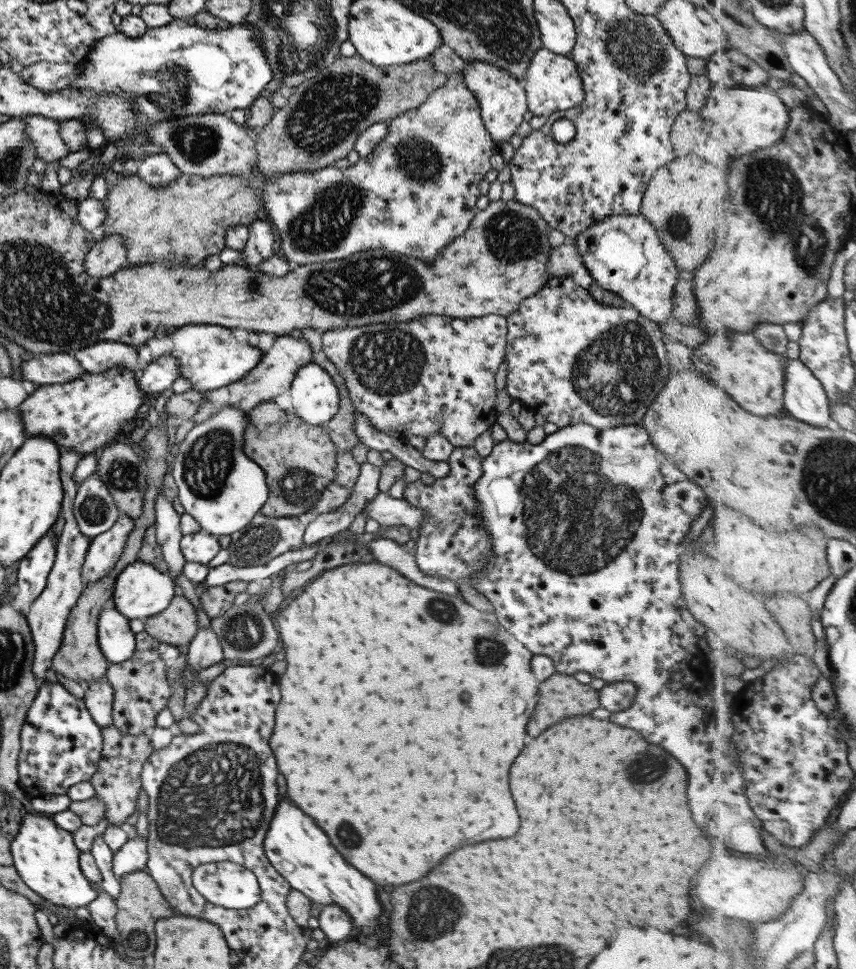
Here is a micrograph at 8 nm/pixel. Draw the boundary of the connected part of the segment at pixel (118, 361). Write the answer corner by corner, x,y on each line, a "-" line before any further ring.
103,341
76,351
75,357
88,373
106,372
113,366
127,368
134,373
141,373
138,369
137,347
134,345

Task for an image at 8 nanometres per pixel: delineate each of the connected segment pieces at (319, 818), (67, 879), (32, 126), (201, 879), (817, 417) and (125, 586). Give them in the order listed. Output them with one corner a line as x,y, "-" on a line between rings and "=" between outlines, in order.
375,561
368,564
350,563
325,570
294,594
274,618
288,666
280,682
282,702
276,710
276,726
270,746
278,760
278,768
286,778
290,800
306,816
312,816
316,824
320,824
332,846
354,868
364,872
364,876
380,886
408,884
424,878
436,864
440,864
444,856
460,846
508,838
518,832
520,816
510,794
508,772
526,744
526,726
530,714
536,710
534,696
538,694
538,682
531,669
533,653
500,626
496,615
472,607
462,597
422,588
398,574
395,568
=
26,814
11,842
11,852
13,865
22,880
46,900
47,906
76,909
85,907
97,897
96,890
80,868
81,850
76,846
73,834
59,828
50,816
=
40,115
22,117
25,122
25,133
33,142
37,158
49,164
69,154
70,150
60,136
57,121
=
228,861
209,862
192,873
194,888
209,903
232,910
252,908
261,899
257,876
241,864
=
789,358
785,401
789,414
808,424
826,427
834,418
827,388
801,358
=
137,560
117,576
110,604
129,621
134,618
145,620
162,612
170,604
172,597
176,595
175,586
176,582
173,582
168,573
160,572
151,564

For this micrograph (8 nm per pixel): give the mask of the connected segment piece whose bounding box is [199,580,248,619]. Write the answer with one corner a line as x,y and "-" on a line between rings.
245,580
232,581
222,586
205,588
199,595
200,604
209,618
222,616
232,605
236,596
246,590

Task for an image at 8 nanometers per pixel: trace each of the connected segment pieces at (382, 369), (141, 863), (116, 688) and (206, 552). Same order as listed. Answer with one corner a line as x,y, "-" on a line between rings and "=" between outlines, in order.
486,315
480,317
472,317
469,319
452,318
451,316
420,316
412,322
393,323
390,324
367,324
361,327
346,327
327,330
322,332
322,352
330,359
330,362
336,366
338,372
345,379
345,387
351,403
354,405
356,412
364,415
370,424
387,434
388,436
407,442
410,436
424,436
440,433
455,447
470,446
474,441
490,429
497,422
498,412
494,409
496,402
497,389
494,385
494,376
498,370
498,366
502,364
506,356
507,348
507,320
506,317
498,315
=
136,836
113,853
112,872
116,878
147,868
147,840
=
145,630
136,634
133,655
124,662
111,663
105,674
114,692
113,726
124,735
136,737
151,732
156,727
156,717
167,707
172,695
166,678
167,662
158,652
158,645
=
202,530
184,535
179,545
187,562
198,562
206,565
221,549
219,537

